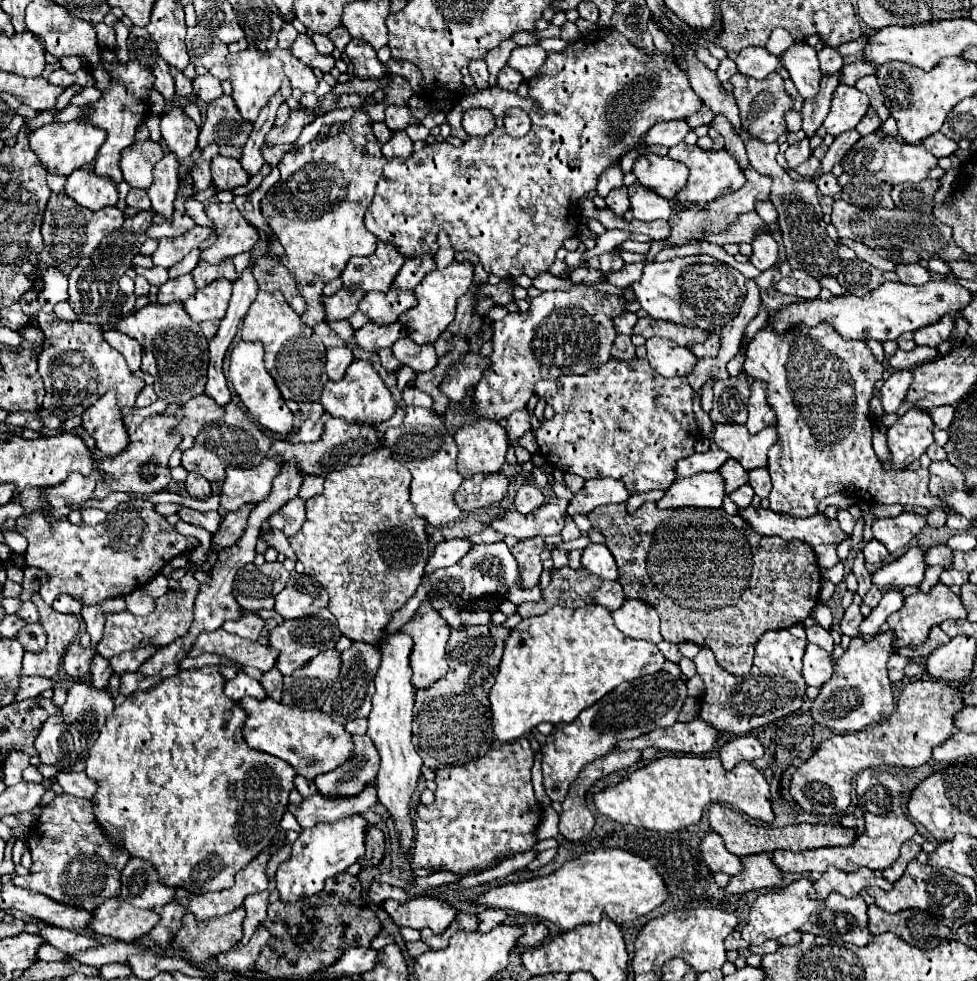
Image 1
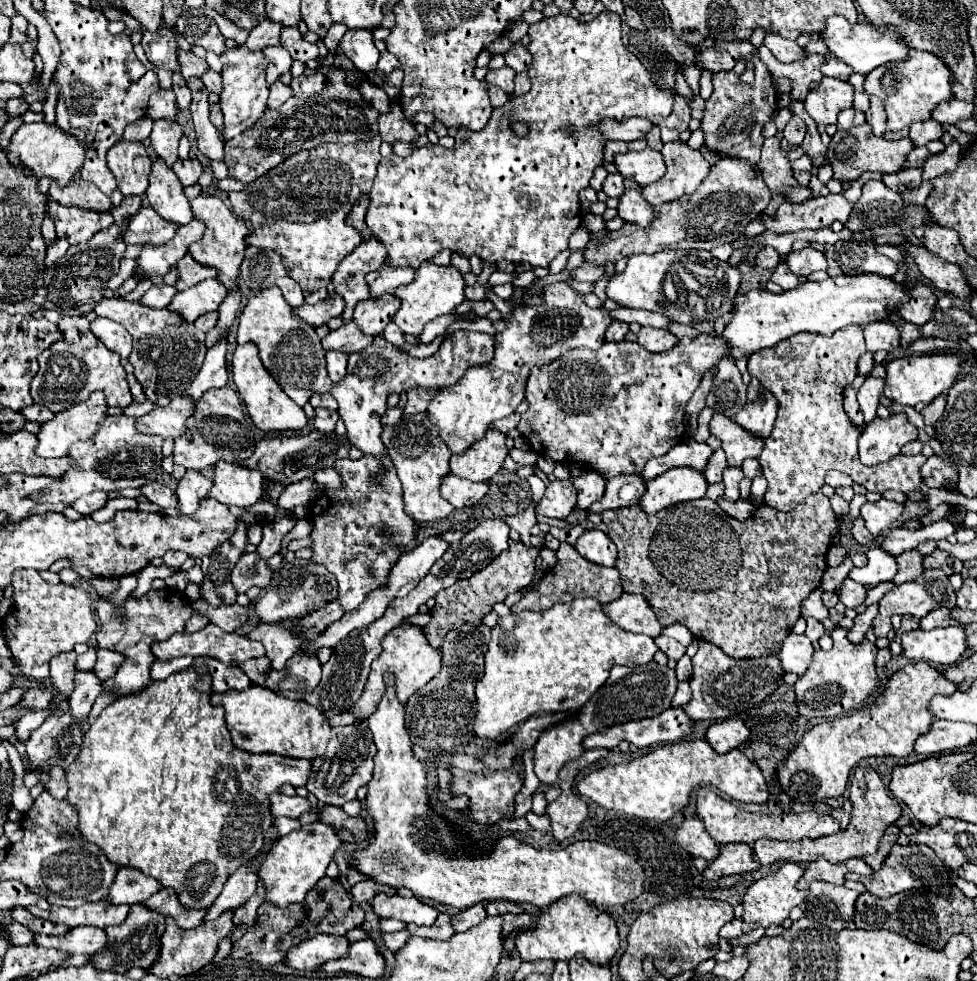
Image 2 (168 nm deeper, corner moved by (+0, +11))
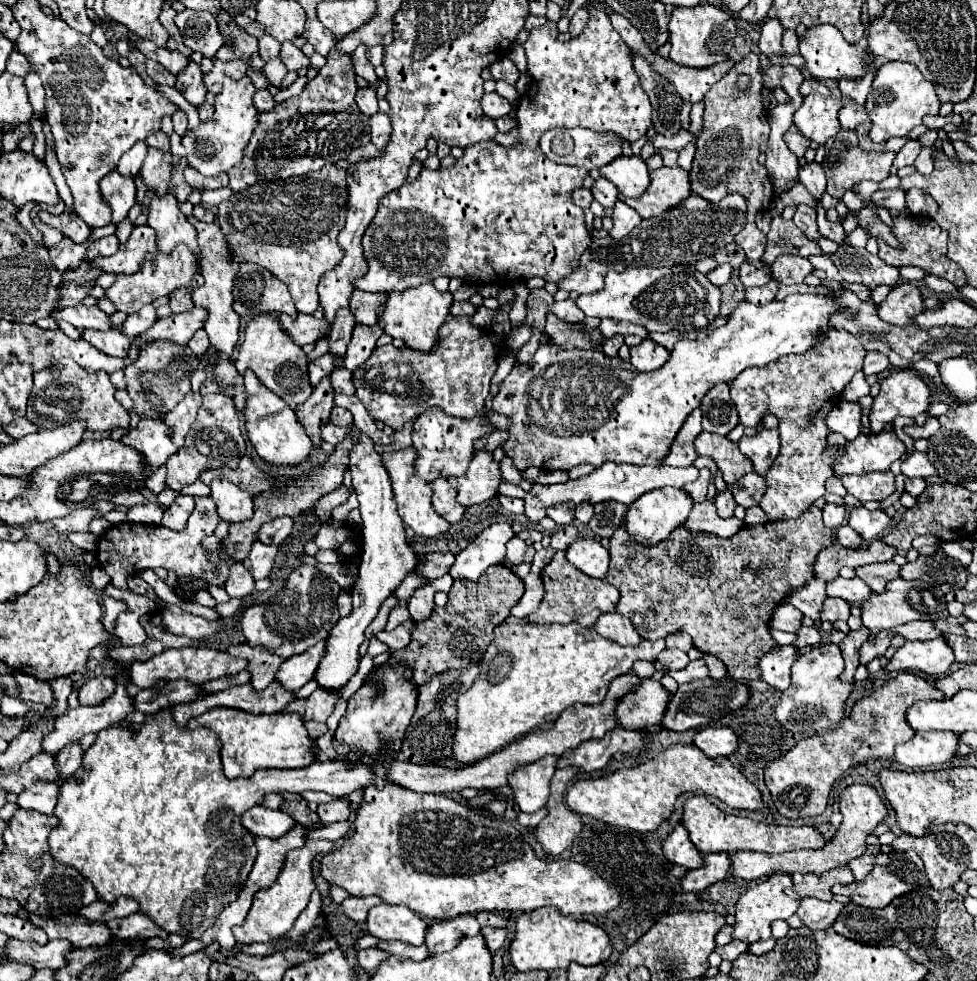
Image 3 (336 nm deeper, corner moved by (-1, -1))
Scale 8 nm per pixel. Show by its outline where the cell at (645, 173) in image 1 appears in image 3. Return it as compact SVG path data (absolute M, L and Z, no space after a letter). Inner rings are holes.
M618 156L598 170L628 198L638 198L650 184L650 170L640 156Z

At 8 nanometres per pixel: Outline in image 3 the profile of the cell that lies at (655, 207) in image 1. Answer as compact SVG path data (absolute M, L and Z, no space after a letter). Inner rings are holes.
M618 200L616 206L614 206L614 214L612 214L614 228L608 232L608 236L614 238L614 240L620 240L620 238L628 236L640 224L640 220L642 218L638 216L638 212L634 212L628 204Z

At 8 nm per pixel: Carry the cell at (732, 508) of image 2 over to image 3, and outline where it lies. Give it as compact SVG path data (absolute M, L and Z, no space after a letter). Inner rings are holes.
M704 500L700 504L694 504L688 520L682 524L686 526L688 530L700 530L700 532L710 532L710 534L716 534L716 536L734 536L740 528L742 528L744 522L740 522L738 518L728 518L728 520L722 520L714 508L712 508L712 502Z

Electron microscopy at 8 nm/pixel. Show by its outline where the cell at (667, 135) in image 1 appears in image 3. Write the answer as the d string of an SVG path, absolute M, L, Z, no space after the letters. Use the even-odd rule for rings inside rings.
M552 128L540 138L540 150L546 154L548 160L556 164L566 164L566 166L580 166L586 170L600 168L602 164L618 158L620 152L620 142L618 134L600 134L600 132L590 132L586 128Z

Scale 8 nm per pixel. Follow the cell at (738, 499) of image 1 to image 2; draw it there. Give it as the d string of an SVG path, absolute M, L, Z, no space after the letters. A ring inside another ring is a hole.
M731 466L723 472L723 484L725 484L725 496L729 500L739 498L739 482L743 480L743 472L737 466Z

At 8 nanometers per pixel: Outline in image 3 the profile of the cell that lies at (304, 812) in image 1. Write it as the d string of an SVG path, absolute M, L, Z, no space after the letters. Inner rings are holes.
M254 806L242 814L242 826L254 836L278 838L294 826L294 818L282 810L270 810L264 806Z

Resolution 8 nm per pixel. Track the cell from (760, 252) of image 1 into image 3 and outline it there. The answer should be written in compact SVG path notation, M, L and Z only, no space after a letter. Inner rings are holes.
M742 264L738 268L738 278L746 288L748 286L762 286L762 284L770 282L770 270L760 270L750 264Z

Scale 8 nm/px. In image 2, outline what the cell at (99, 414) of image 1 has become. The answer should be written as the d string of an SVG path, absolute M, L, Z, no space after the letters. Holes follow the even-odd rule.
M93 392L85 402L79 402L63 412L59 412L53 420L43 422L37 438L37 454L43 458L55 458L55 456L67 456L71 446L77 442L85 442L89 438L93 438L99 430L99 422L107 418L107 400L103 392Z

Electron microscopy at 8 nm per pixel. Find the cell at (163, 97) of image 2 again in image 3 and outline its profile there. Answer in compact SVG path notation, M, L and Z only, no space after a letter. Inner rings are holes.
M158 132L150 140L146 140L146 146L148 148L160 148L162 152L168 152L170 150L170 140L168 140L168 136L164 132Z

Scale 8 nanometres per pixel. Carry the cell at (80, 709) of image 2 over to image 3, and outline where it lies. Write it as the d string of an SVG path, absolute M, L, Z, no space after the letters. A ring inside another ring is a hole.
M72 744L70 748L64 748L58 754L58 760L56 760L56 770L58 770L56 784L60 784L62 780L66 780L68 776L72 776L74 770L78 770L80 766L82 766L82 750L80 750L80 744Z

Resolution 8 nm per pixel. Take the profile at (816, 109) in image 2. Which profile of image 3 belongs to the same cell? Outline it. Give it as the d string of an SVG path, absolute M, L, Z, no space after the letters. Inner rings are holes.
M810 94L802 100L802 106L794 112L794 126L808 140L824 144L840 130L840 122L838 122L840 108L842 108L842 100L836 96Z

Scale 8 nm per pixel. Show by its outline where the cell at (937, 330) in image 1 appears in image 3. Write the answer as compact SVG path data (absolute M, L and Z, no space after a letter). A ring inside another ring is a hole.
M898 284L894 286L882 304L876 306L878 318L894 324L894 326L906 326L906 320L914 316L914 312L922 312L922 296L920 290L912 284Z

